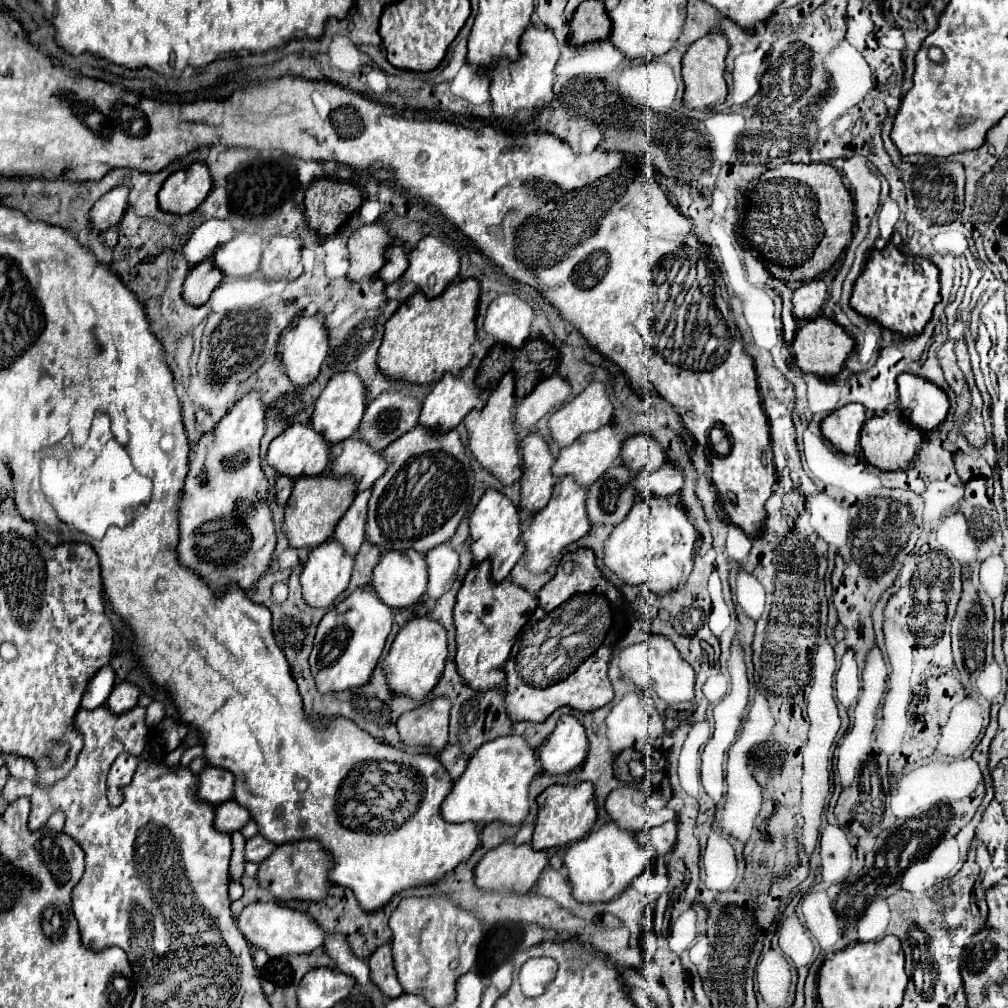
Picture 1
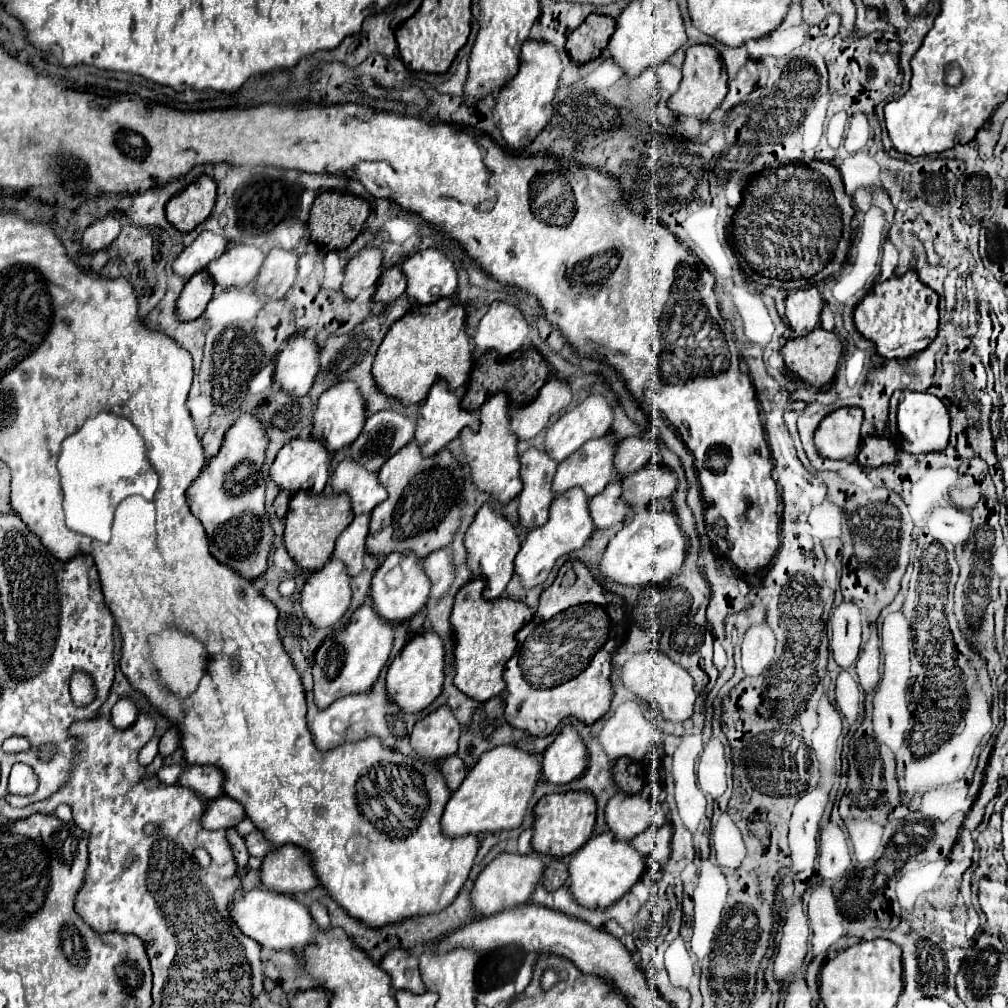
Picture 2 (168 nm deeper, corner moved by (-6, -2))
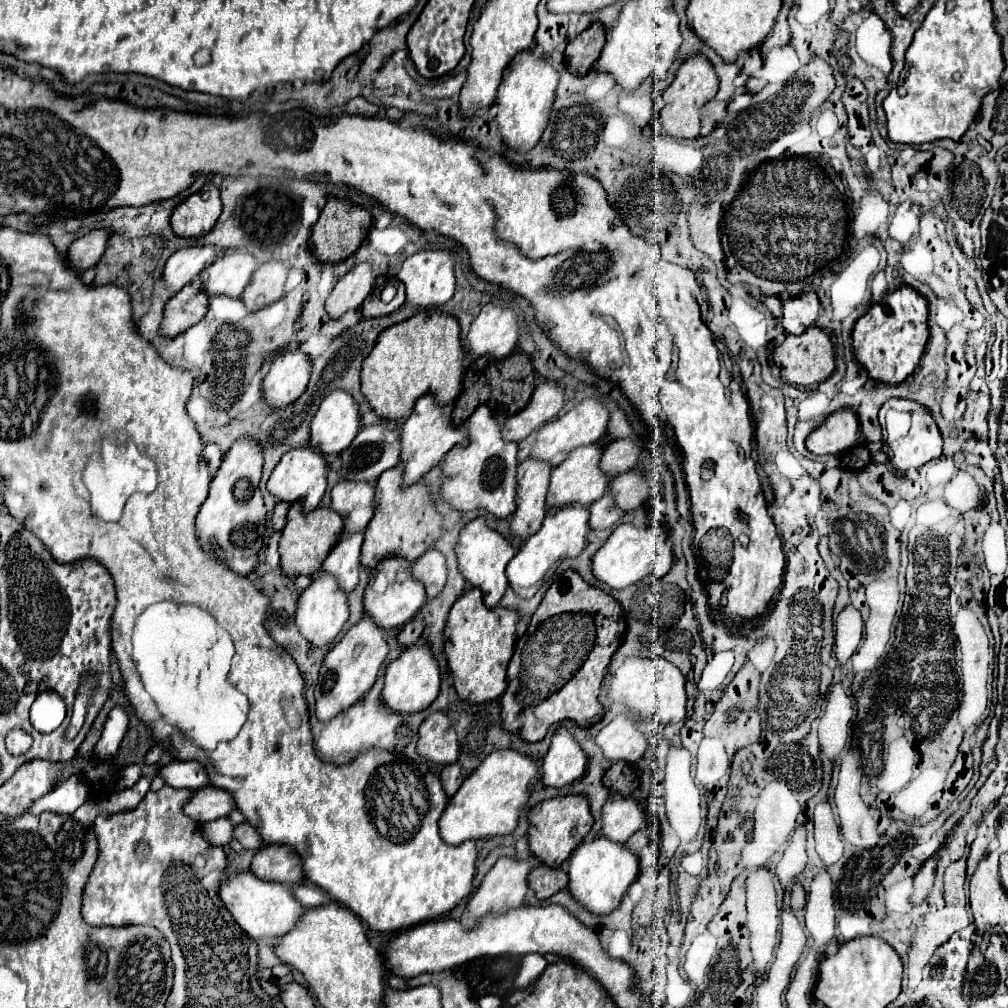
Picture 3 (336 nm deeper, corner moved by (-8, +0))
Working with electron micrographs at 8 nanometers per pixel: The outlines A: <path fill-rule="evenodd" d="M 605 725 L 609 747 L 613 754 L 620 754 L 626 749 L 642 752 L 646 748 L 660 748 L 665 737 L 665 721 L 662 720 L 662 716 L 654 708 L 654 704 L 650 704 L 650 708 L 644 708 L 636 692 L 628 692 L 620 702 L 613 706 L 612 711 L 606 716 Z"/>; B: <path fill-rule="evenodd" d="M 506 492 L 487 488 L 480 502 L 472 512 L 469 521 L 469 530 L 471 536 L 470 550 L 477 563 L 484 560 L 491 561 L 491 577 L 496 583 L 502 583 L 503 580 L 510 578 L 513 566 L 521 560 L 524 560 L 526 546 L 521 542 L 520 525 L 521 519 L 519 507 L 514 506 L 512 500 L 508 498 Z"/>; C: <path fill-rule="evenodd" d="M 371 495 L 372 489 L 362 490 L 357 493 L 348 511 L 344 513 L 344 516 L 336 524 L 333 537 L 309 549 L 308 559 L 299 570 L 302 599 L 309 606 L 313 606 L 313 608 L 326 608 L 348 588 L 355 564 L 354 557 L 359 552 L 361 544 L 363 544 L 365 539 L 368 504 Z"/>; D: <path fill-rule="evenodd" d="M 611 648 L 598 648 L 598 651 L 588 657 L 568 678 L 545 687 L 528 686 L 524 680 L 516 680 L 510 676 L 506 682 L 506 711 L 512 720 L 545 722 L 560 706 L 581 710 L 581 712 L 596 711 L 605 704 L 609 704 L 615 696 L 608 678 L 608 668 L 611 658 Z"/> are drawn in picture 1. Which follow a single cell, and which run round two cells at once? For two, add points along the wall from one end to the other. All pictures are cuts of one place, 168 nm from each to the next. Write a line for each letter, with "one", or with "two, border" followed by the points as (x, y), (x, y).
A: one
B: one
C: two, border (333, 537), (342, 547), (353, 557)
D: one

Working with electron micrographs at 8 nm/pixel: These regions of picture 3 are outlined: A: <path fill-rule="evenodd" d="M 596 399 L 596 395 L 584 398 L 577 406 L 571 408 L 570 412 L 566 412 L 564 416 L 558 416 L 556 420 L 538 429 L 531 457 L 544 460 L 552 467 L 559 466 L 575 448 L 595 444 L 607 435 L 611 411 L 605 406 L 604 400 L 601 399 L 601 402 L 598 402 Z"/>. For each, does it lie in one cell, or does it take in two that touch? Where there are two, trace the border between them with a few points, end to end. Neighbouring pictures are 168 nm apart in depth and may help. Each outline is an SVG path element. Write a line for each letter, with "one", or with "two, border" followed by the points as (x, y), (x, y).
A: one

